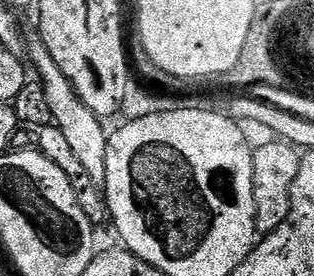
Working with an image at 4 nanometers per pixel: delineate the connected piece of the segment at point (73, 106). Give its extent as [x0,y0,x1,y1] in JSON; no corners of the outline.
[27,39,108,187]

